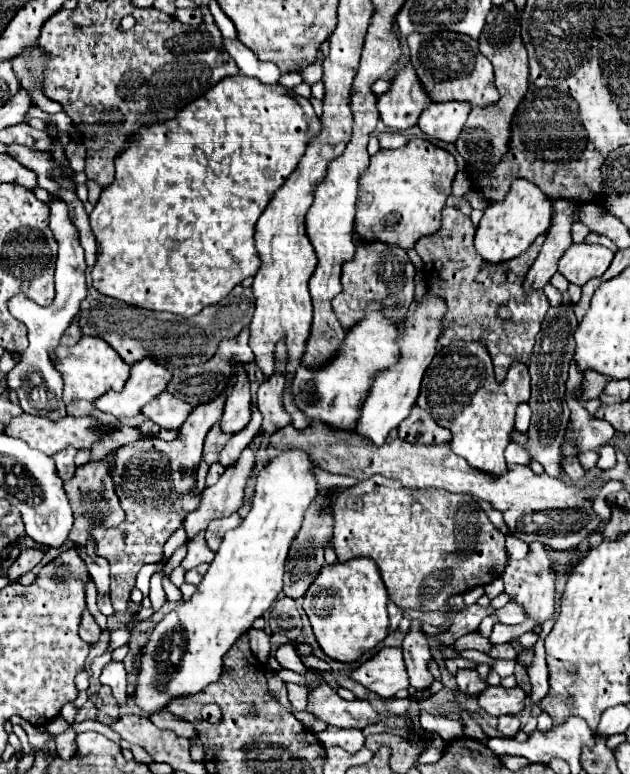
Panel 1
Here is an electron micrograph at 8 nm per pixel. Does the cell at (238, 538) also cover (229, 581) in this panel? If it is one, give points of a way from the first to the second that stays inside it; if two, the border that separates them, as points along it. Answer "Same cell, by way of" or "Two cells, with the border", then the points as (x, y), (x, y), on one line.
Same cell, by way of (225, 560)

